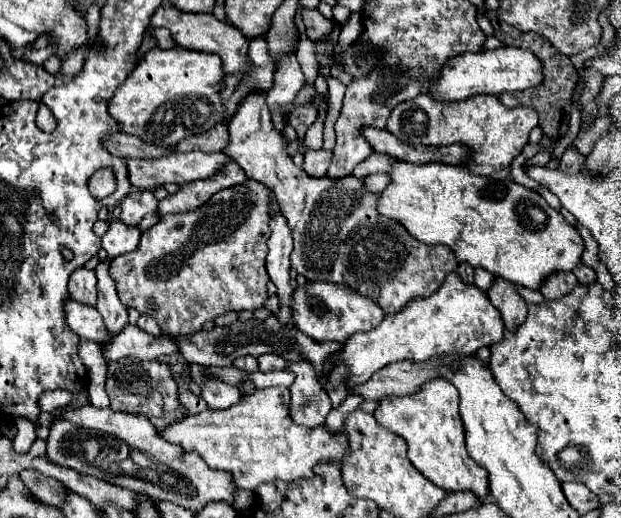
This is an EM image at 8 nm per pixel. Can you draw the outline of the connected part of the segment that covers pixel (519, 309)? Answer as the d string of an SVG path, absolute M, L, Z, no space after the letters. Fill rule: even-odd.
M496 278L494 286L486 294L494 304L494 308L502 314L504 328L516 332L516 328L526 320L526 312L528 312L528 306L522 300L522 296L516 292L516 286L504 278Z

